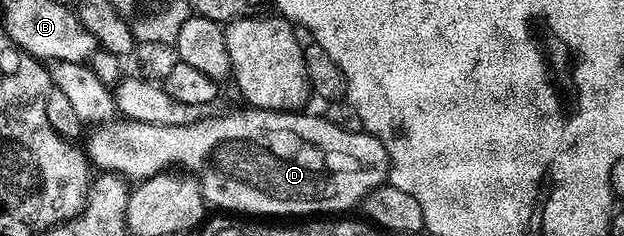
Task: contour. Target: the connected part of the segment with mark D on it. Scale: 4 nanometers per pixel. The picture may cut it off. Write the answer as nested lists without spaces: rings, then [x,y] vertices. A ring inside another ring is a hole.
[[[251,106],[245,107],[245,112],[224,112],[221,116],[215,116],[215,114],[209,114],[204,117],[203,120],[197,121],[196,124],[186,124],[186,125],[178,125],[178,126],[154,126],[150,122],[138,122],[137,120],[129,120],[127,118],[111,118],[109,120],[104,121],[103,123],[97,123],[95,127],[91,130],[92,132],[92,140],[96,143],[96,160],[94,156],[94,164],[100,167],[100,170],[103,170],[105,173],[108,174],[115,174],[121,178],[127,178],[129,181],[132,182],[139,182],[142,180],[148,180],[151,176],[159,176],[161,174],[167,173],[169,170],[180,170],[176,168],[185,168],[187,175],[195,179],[196,183],[200,185],[204,199],[207,201],[209,205],[212,204],[216,208],[225,208],[228,212],[253,212],[251,214],[253,217],[256,218],[304,218],[307,212],[316,212],[312,214],[344,214],[347,208],[352,208],[361,203],[364,197],[368,195],[368,193],[372,192],[376,188],[380,187],[381,184],[385,183],[388,178],[388,155],[386,154],[386,150],[382,146],[382,142],[378,142],[378,138],[374,138],[370,135],[369,132],[366,131],[358,131],[358,132],[348,132],[345,128],[339,128],[337,124],[333,124],[331,120],[325,118],[323,115],[320,116],[304,116],[305,114],[301,114],[300,112],[271,112],[270,110],[266,110],[265,108],[253,108]]]

